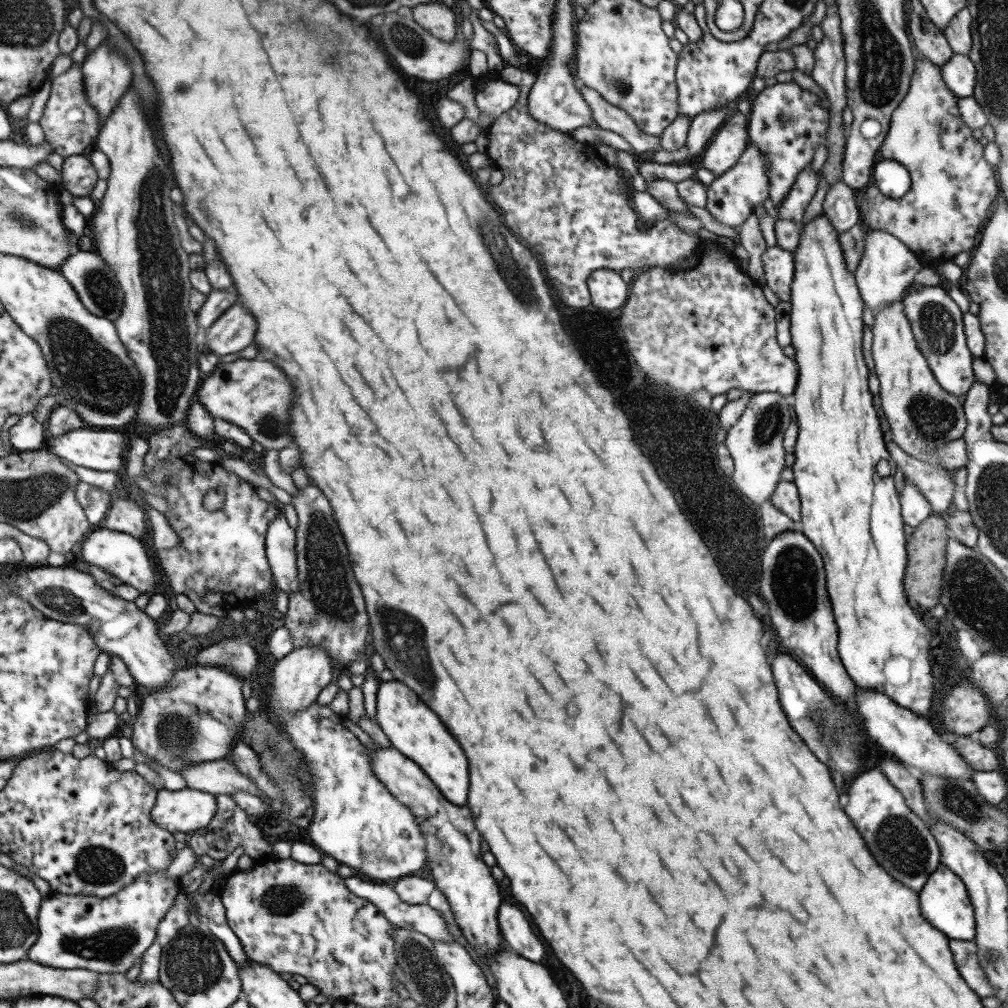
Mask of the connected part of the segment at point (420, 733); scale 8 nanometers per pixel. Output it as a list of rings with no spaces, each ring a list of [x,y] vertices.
[[[395,679],[390,682],[381,681],[375,692],[375,720],[391,747],[412,760],[433,782],[445,800],[455,806],[466,804],[469,778],[463,750],[459,748],[457,740],[447,734],[437,716],[415,696],[415,692],[411,692]]]

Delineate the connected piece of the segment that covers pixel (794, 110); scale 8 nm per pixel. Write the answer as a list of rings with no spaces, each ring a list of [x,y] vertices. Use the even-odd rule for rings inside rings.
[[[793,81],[763,87],[750,105],[746,120],[747,135],[749,143],[758,146],[767,159],[768,200],[775,209],[787,196],[801,169],[811,164],[814,147],[825,144],[827,119],[828,112],[822,101]]]

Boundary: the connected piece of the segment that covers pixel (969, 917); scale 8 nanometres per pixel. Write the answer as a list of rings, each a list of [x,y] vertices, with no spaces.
[[[939,864],[937,870],[927,876],[923,888],[919,890],[919,908],[921,908],[923,918],[933,928],[943,932],[948,939],[973,941],[973,936],[975,936],[973,905],[969,901],[969,895],[961,879],[943,864]]]

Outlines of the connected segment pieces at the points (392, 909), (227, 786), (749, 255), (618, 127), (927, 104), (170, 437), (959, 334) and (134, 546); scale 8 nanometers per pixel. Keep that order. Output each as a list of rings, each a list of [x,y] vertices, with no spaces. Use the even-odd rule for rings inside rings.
[[[354,874],[344,878],[345,886],[353,893],[355,896],[365,898],[369,902],[373,903],[381,914],[387,919],[391,920],[394,924],[401,927],[409,928],[415,932],[420,932],[433,940],[439,940],[439,942],[453,942],[453,936],[449,933],[447,929],[447,924],[441,916],[439,911],[430,908],[427,904],[420,905],[410,905],[407,903],[399,902],[397,894],[395,894],[392,884],[389,886],[383,886],[383,884],[371,884],[367,882],[361,875]]]
[[[225,758],[185,765],[178,773],[185,780],[186,787],[193,790],[212,795],[230,795],[235,791],[247,791],[264,801],[267,800],[259,788]]]
[[[754,213],[739,226],[739,242],[742,254],[747,260],[747,276],[755,282],[760,281],[760,277],[764,275],[760,256],[766,246]]]
[[[581,87],[579,92],[589,106],[598,129],[621,136],[630,144],[634,153],[661,150],[659,138],[642,132],[625,111],[602,100],[592,88]]]
[[[927,57],[914,60],[908,92],[891,112],[886,136],[877,151],[878,159],[892,160],[905,167],[910,176],[910,187],[898,199],[889,199],[882,197],[878,189],[871,185],[859,200],[858,212],[863,225],[895,236],[915,253],[921,266],[926,268],[951,261],[953,255],[974,248],[978,240],[977,232],[985,224],[985,218],[989,218],[989,205],[997,194],[993,168],[983,158],[984,147],[973,138],[972,130],[958,116],[958,100],[943,83],[939,67]]]
[[[177,423],[149,432],[146,437],[148,449],[143,455],[143,475],[147,476],[149,482],[161,492],[162,498],[167,502],[169,508],[168,522],[175,530],[175,536],[179,538],[178,544],[171,549],[157,549],[157,562],[159,568],[169,584],[169,588],[175,595],[185,592],[193,592],[201,602],[205,602],[211,608],[246,607],[249,602],[261,599],[261,596],[271,590],[272,575],[268,566],[264,536],[267,526],[271,520],[275,520],[279,506],[273,506],[259,499],[255,493],[255,487],[247,481],[237,477],[233,472],[228,472],[217,463],[198,460],[193,454],[195,448],[209,448],[209,439],[195,436],[185,424]],[[163,460],[171,460],[170,465],[163,465]],[[167,476],[175,476],[167,488],[165,479]],[[207,490],[223,490],[224,501],[222,506],[215,511],[207,511],[202,505],[202,498]]]
[[[913,282],[907,286],[901,303],[903,303],[903,315],[909,321],[918,350],[927,361],[927,366],[931,369],[931,374],[939,387],[956,397],[965,394],[973,385],[974,376],[971,368],[973,357],[966,348],[961,310],[943,287],[926,287]]]
[[[93,527],[77,545],[74,550],[75,557],[88,565],[102,568],[113,578],[117,578],[122,584],[135,588],[140,594],[153,594],[157,592],[157,580],[155,580],[155,570],[149,563],[149,558],[141,546],[137,537],[115,532],[111,529]]]

